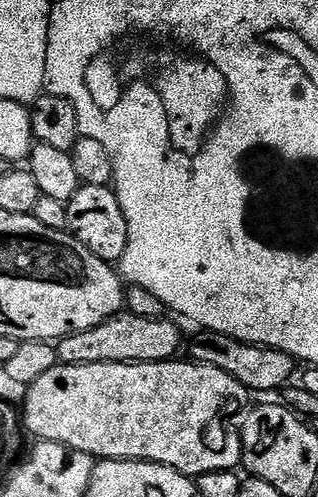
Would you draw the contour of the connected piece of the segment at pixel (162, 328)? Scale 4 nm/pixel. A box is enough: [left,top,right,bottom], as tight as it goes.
[56,310,182,364]

